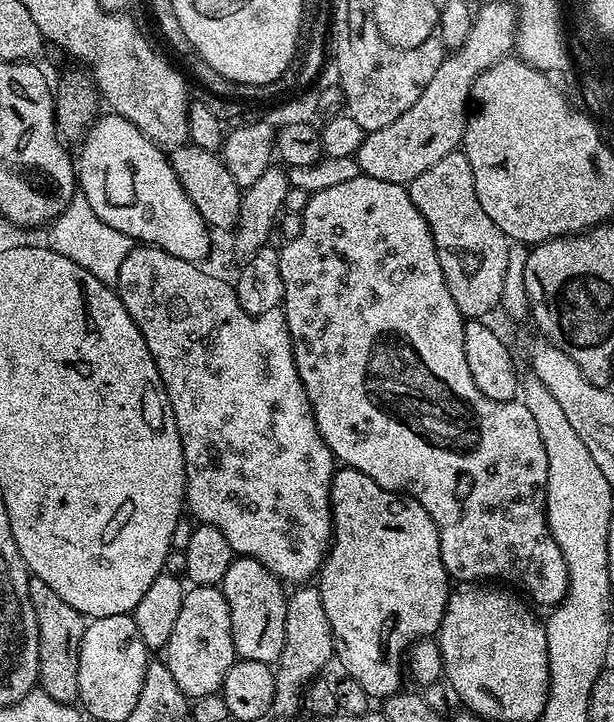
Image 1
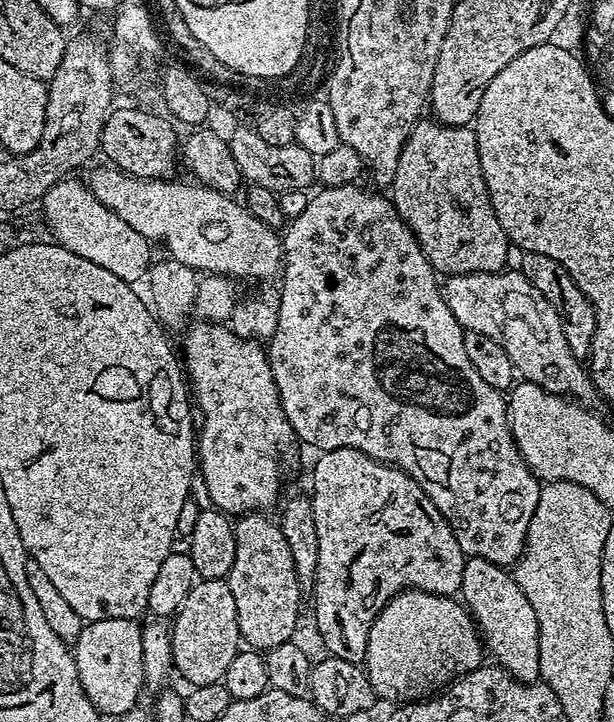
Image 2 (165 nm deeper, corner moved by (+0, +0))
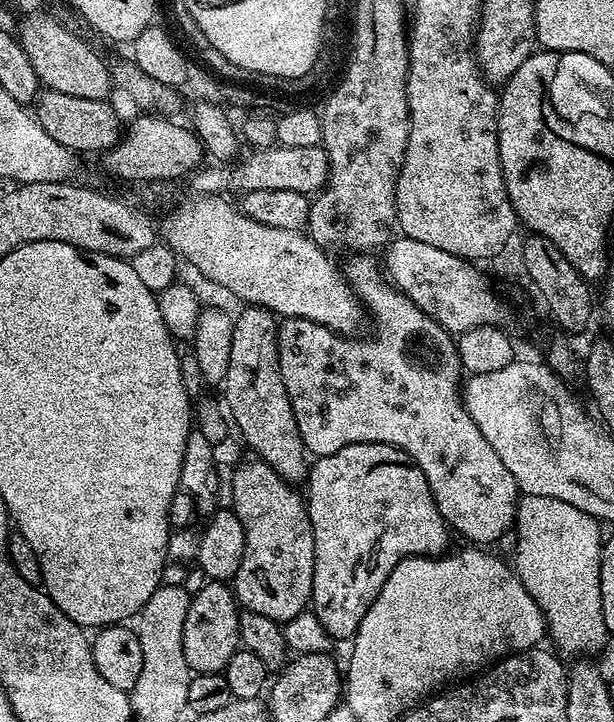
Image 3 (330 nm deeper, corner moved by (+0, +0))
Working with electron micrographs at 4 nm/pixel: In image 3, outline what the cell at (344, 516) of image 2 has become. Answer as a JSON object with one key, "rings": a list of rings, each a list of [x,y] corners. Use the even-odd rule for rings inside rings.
{"rings":[[[347,444],[345,448],[334,454],[313,459],[306,477],[307,484],[306,503],[308,517],[312,523],[312,533],[314,534],[314,582],[312,583],[310,608],[333,641],[345,640],[345,642],[348,642],[355,637],[366,610],[370,610],[370,606],[378,598],[378,594],[382,590],[386,578],[394,570],[394,566],[398,566],[404,560],[409,560],[411,556],[439,557],[441,554],[447,553],[449,551],[448,536],[450,537],[450,529],[445,524],[444,516],[434,502],[432,491],[426,482],[426,474],[422,474],[420,467],[405,452],[389,444]]]}

